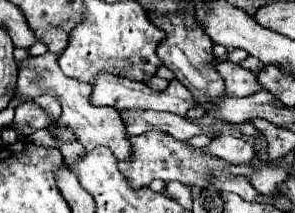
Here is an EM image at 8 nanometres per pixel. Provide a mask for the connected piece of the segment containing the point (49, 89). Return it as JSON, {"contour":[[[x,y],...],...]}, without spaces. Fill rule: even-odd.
{"contour":[[[46,52],[44,56],[30,56],[20,68],[18,86],[16,86],[16,98],[32,100],[32,98],[36,98],[40,94],[52,94],[52,96],[56,96],[60,100],[60,104],[62,104],[60,120],[54,126],[46,128],[52,136],[56,136],[62,130],[72,130],[76,140],[86,150],[92,150],[96,146],[108,146],[118,160],[128,160],[132,150],[130,150],[130,142],[128,142],[128,136],[126,136],[126,130],[124,130],[124,124],[122,124],[122,118],[120,118],[118,110],[116,108],[92,106],[88,102],[90,92],[92,92],[90,84],[82,84],[80,80],[68,78],[58,68],[58,56],[52,54],[52,52]]]}

